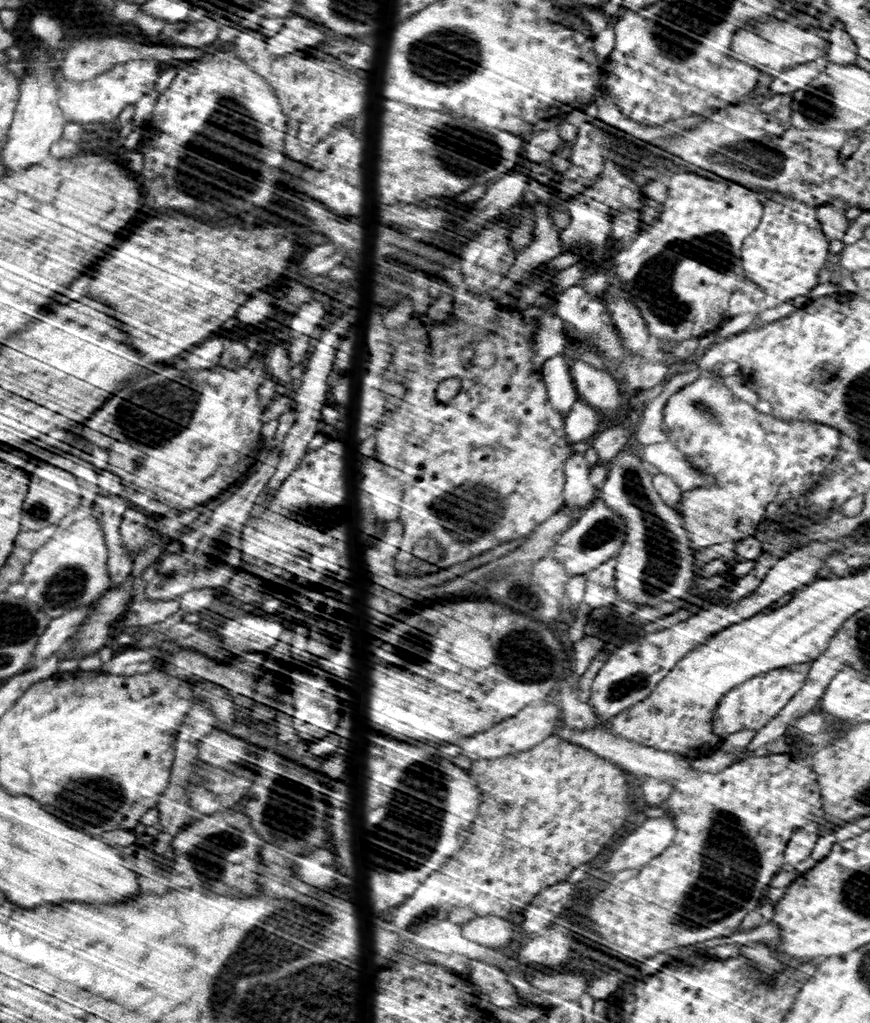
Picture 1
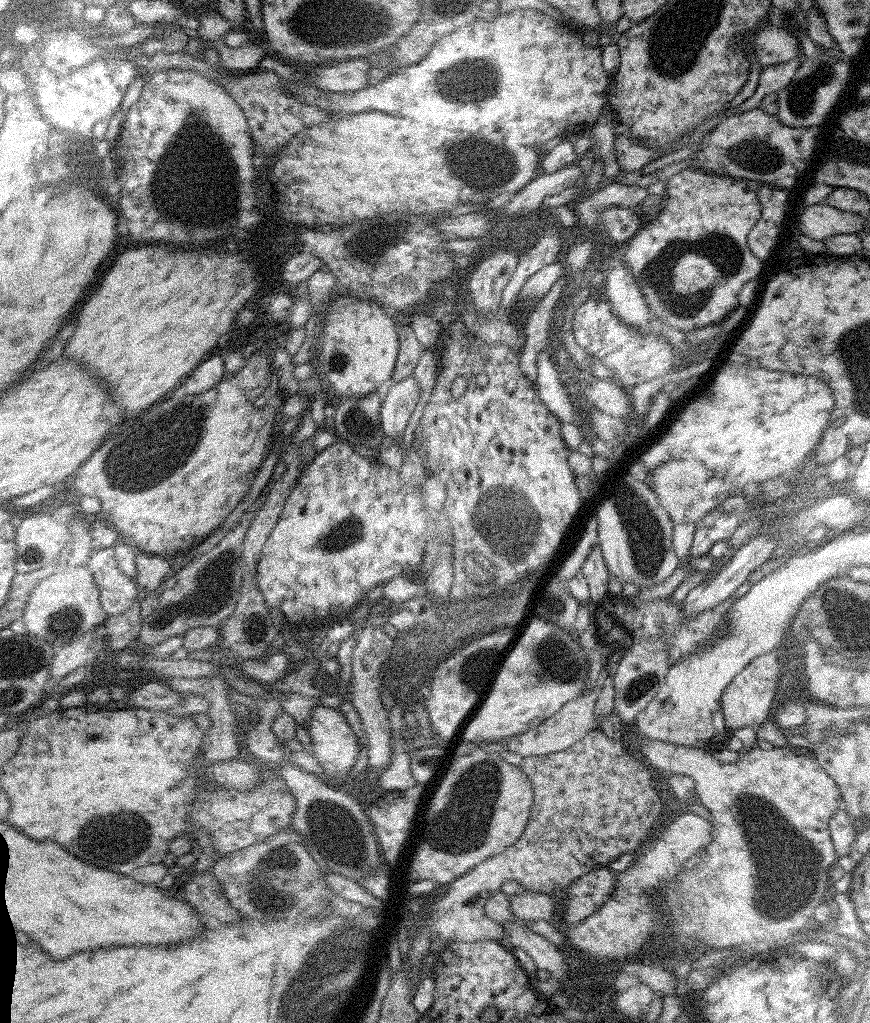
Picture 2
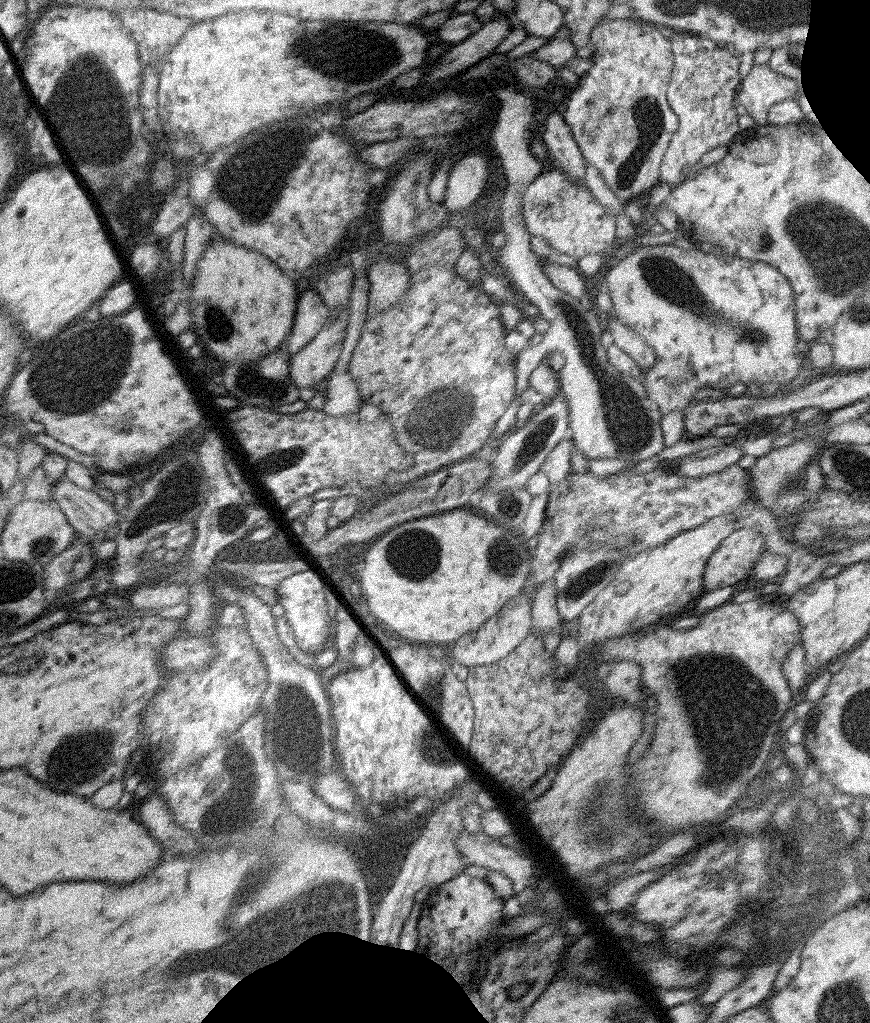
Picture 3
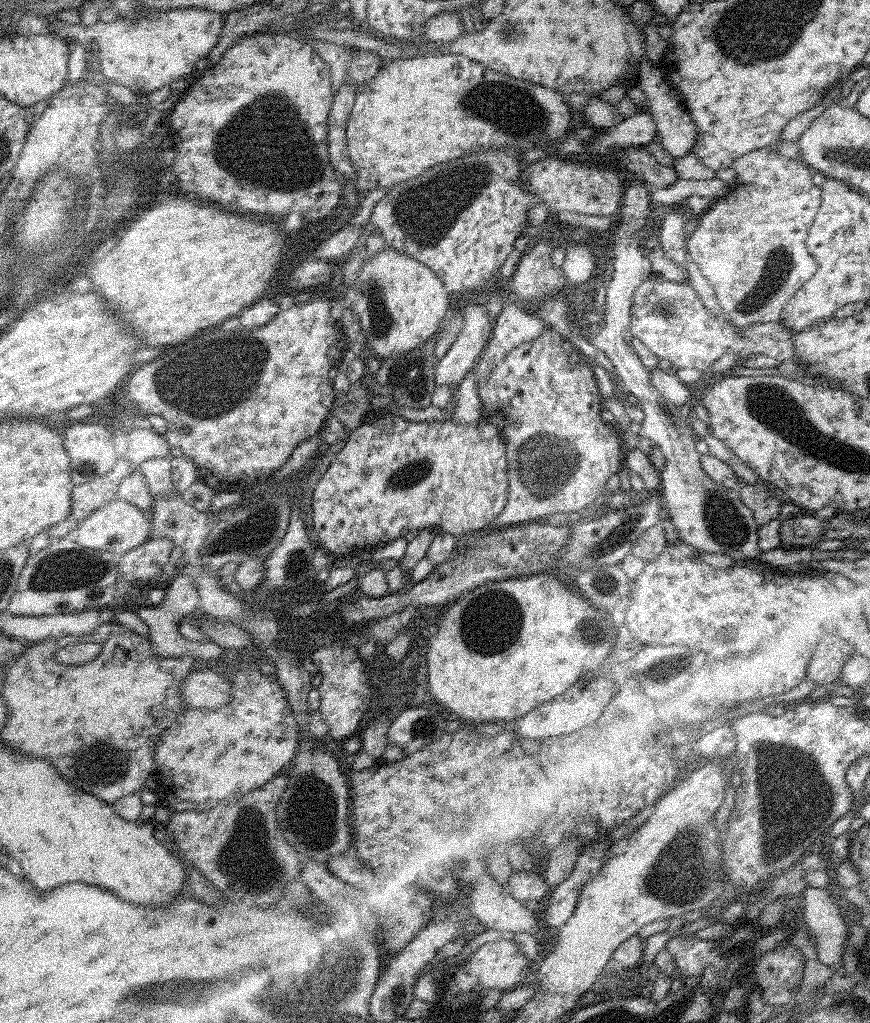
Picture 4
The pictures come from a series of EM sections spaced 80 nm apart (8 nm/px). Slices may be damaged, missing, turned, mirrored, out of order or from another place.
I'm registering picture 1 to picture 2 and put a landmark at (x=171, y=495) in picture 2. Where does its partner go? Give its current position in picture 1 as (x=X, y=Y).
(x=176, y=457)

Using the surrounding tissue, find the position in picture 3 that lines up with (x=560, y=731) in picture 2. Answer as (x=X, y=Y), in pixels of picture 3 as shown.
(x=501, y=636)

